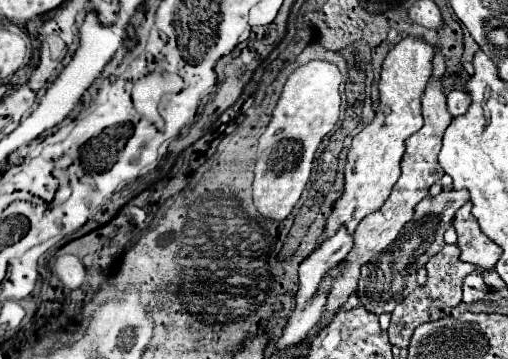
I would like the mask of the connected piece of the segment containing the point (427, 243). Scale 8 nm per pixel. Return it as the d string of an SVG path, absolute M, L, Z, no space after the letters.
M443 189L439 195L427 195L423 201L417 203L413 219L401 229L399 237L379 255L371 265L363 265L363 273L359 277L357 297L363 303L363 307L373 313L391 313L395 305L405 299L413 289L417 289L415 273L419 267L423 267L443 245L443 233L447 225L451 223L453 215L469 201L467 191L455 191L455 189Z

